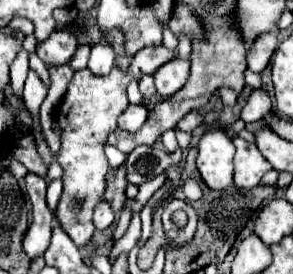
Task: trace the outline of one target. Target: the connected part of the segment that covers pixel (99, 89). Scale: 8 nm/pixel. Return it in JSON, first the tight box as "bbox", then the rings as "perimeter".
{"bbox":[57,46,177,246],"perimeter":[[[165,46],[139,50],[131,62],[129,72],[113,68],[107,76],[95,76],[89,68],[75,72],[69,88],[57,109],[57,122],[63,130],[61,134],[61,150],[59,164],[65,170],[63,176],[63,196],[57,208],[57,220],[61,228],[73,238],[77,246],[85,246],[95,232],[93,226],[93,210],[103,198],[105,192],[105,176],[109,172],[107,156],[103,152],[103,144],[107,142],[109,132],[117,128],[117,118],[129,106],[127,100],[127,84],[131,80],[141,80],[143,74],[155,74],[155,70],[169,60],[177,58],[177,50],[169,50]]]}

